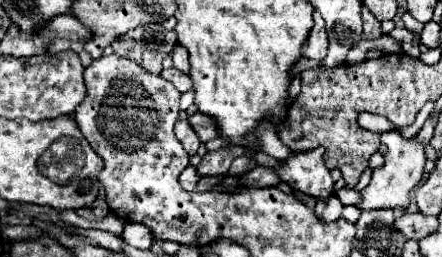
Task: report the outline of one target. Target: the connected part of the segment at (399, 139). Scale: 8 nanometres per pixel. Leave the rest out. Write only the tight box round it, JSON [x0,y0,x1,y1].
[358,131,426,211]

